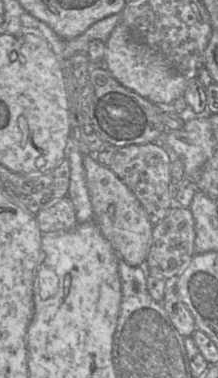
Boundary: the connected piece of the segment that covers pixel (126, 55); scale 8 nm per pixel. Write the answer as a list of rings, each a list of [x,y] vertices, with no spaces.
[[[118,22],[106,41],[104,66],[124,87],[161,106],[172,106],[172,103],[184,94],[189,81],[173,72],[158,56],[134,41],[122,22]]]

